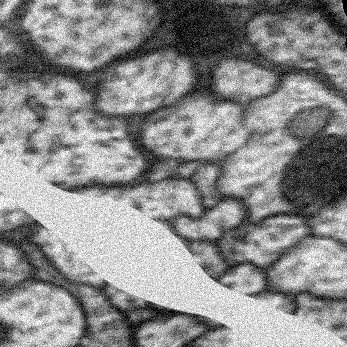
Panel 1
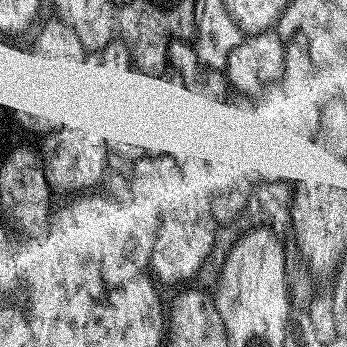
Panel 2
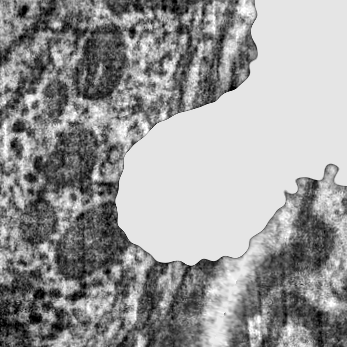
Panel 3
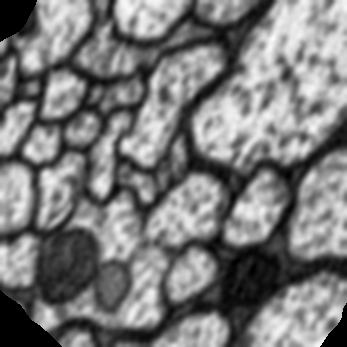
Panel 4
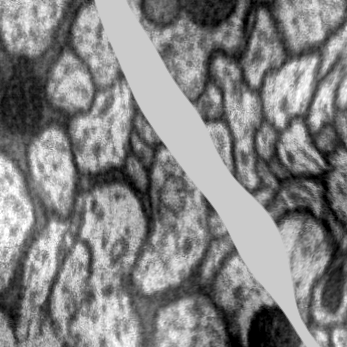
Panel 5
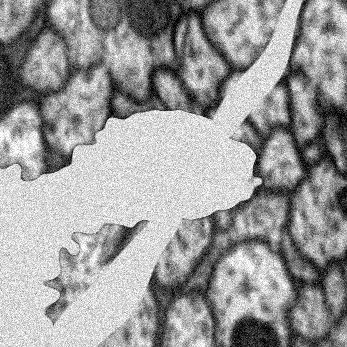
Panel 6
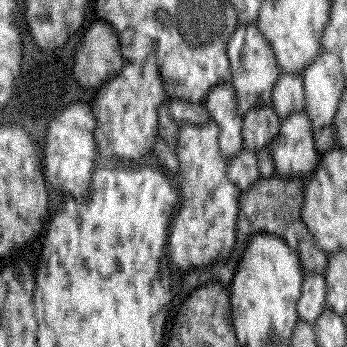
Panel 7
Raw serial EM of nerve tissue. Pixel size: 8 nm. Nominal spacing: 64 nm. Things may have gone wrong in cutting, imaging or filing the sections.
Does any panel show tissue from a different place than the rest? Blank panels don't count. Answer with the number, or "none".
3

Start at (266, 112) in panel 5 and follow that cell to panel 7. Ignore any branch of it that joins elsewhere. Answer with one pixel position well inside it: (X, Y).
(288, 93)

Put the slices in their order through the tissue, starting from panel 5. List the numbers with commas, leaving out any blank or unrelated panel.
5, 2, 6, 4, 1, 7

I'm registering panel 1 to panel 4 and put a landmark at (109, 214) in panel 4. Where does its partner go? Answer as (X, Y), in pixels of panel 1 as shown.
(250, 184)

